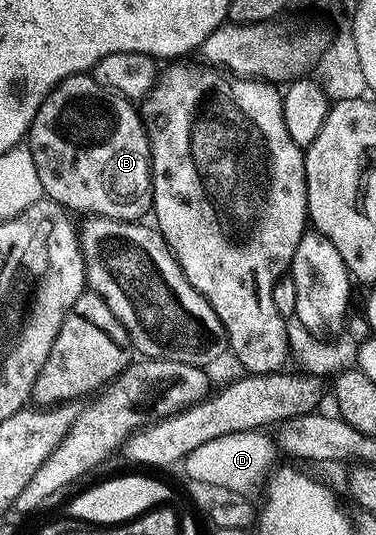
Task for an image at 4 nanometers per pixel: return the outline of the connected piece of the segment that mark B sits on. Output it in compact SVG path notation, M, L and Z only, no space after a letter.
M75 74L71 78L64 78L58 86L52 89L51 93L39 106L35 113L35 119L31 122L29 131L29 149L33 156L33 164L37 164L37 176L41 176L44 195L52 202L58 202L60 206L68 211L80 210L83 216L98 216L100 218L115 218L118 222L138 222L148 217L153 206L151 197L151 139L147 137L147 128L138 109L135 110L128 99L120 94L114 94L101 84L95 82L94 77L87 74Z

